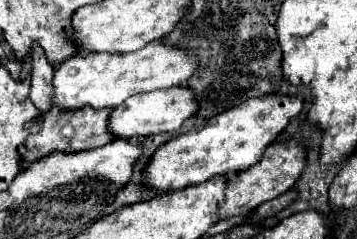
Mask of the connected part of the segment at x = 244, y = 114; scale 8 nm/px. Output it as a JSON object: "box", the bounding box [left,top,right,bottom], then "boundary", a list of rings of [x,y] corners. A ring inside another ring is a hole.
{"box":[142,96,302,192],"boundary":[[[262,96],[260,100],[246,100],[244,104],[222,112],[204,128],[190,130],[168,140],[150,160],[148,168],[144,170],[142,182],[146,188],[152,188],[156,192],[170,192],[206,182],[212,176],[248,170],[260,160],[264,148],[276,140],[276,136],[288,126],[288,122],[296,114],[300,114],[302,106],[302,96]]]}

